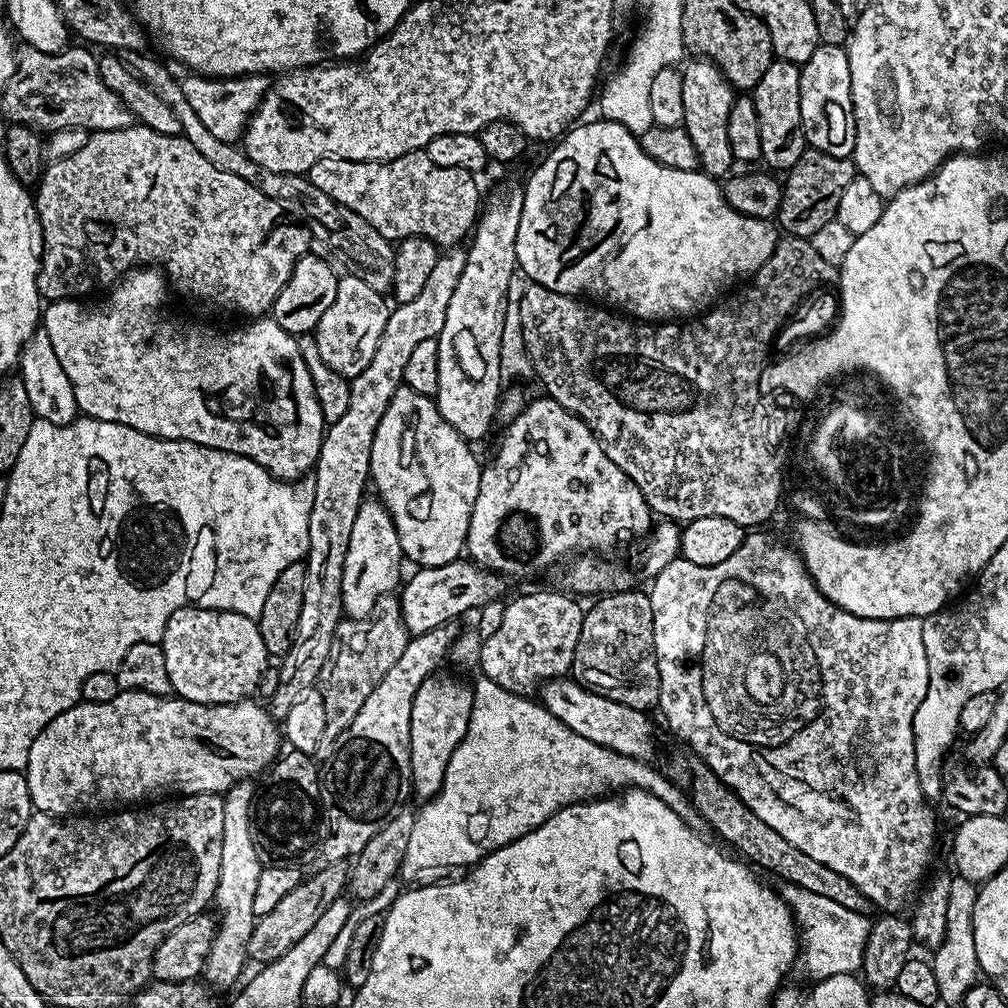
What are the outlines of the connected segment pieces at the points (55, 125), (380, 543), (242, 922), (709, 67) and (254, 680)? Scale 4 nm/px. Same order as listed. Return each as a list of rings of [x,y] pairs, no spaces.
[[[27,46],[19,49],[16,73],[2,93],[4,112],[11,123],[27,124],[48,134],[63,128],[86,128],[89,133],[122,130],[134,123],[118,94],[106,90],[106,82],[98,74],[97,57],[91,56],[87,47],[79,47],[69,46],[54,54]]]
[[[365,499],[358,510],[358,518],[354,518],[354,530],[350,530],[350,547],[346,550],[346,566],[342,570],[344,616],[361,620],[374,610],[378,598],[395,593],[402,584],[400,563],[405,560],[392,515],[379,499]]]
[[[241,782],[223,793],[222,866],[214,897],[214,908],[220,911],[220,916],[218,915],[216,925],[216,937],[210,946],[210,954],[206,958],[202,973],[203,979],[216,990],[232,987],[235,989],[241,983],[245,975],[244,962],[248,962],[250,958],[248,955],[250,934],[258,919],[254,914],[254,894],[258,887],[258,874],[262,865],[258,853],[254,851],[254,838],[250,838],[254,803],[254,788],[252,792],[250,785],[251,783]]]
[[[692,58],[682,68],[683,127],[698,150],[699,171],[713,178],[727,177],[733,161],[730,138],[726,135],[726,122],[730,118],[730,106],[734,99],[731,82],[718,70],[712,60]]]
[[[213,608],[174,610],[166,622],[162,647],[173,693],[195,704],[233,704],[249,699],[270,665],[259,623],[242,614]]]

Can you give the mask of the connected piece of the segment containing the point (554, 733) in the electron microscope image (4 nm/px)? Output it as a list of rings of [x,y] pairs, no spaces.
[[[483,678],[477,680],[477,683],[475,682],[471,685],[473,692],[473,712],[469,718],[469,729],[466,730],[462,742],[458,744],[457,749],[450,756],[441,790],[435,797],[423,805],[422,808],[424,809],[419,809],[416,812],[414,830],[410,830],[410,843],[406,846],[406,854],[404,855],[403,871],[405,873],[428,872],[431,868],[460,868],[459,870],[464,870],[469,866],[475,866],[488,853],[498,850],[502,846],[506,846],[526,834],[530,834],[530,830],[542,826],[542,822],[549,820],[555,812],[562,810],[567,804],[582,804],[585,800],[599,800],[607,797],[609,794],[619,794],[629,788],[637,788],[643,792],[649,792],[654,798],[666,802],[666,806],[670,806],[670,810],[674,810],[674,814],[678,814],[678,818],[685,820],[692,828],[699,829],[701,827],[702,821],[700,815],[692,807],[692,801],[688,799],[685,791],[678,785],[672,783],[661,769],[659,772],[658,769],[651,768],[653,765],[649,761],[630,758],[626,754],[618,754],[606,746],[598,746],[598,742],[590,742],[590,738],[582,738],[582,734],[574,734],[574,730],[570,730],[570,726],[566,726],[558,718],[554,718],[554,714],[547,712],[543,703],[537,702],[535,699],[532,701],[532,698],[528,696],[519,696],[510,690],[502,690],[502,686],[498,686],[498,682],[490,682]]]

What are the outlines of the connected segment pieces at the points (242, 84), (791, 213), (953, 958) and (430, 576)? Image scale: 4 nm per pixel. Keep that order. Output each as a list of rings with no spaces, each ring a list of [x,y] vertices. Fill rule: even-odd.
[[[188,74],[180,80],[182,94],[186,94],[186,102],[198,114],[206,130],[214,134],[214,138],[222,138],[222,142],[236,144],[243,137],[249,120],[263,102],[265,92],[272,87],[273,77],[268,74],[250,76],[201,76]]]
[[[809,147],[798,158],[793,168],[787,169],[782,180],[780,194],[780,211],[778,213],[779,227],[789,236],[811,238],[818,234],[818,229],[826,226],[836,218],[838,202],[846,191],[846,186],[857,175],[856,165],[847,156],[831,156]]]
[[[959,874],[948,880],[948,894],[951,899],[946,906],[946,934],[943,942],[934,950],[936,957],[931,957],[930,963],[934,970],[934,978],[938,978],[938,994],[940,1004],[963,1005],[966,990],[978,983],[980,963],[974,950],[974,902],[976,901],[977,885],[971,880],[962,878]]]
[[[468,558],[452,560],[442,566],[417,567],[415,571],[409,580],[407,577],[403,581],[398,592],[402,619],[412,636],[421,636],[426,634],[426,630],[459,621],[463,612],[468,612],[471,608],[479,610],[485,604],[501,599],[509,584],[500,573],[473,564]]]

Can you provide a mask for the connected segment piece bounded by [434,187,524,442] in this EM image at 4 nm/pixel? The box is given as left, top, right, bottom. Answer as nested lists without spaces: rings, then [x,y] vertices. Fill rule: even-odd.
[[[519,187],[512,188],[509,192],[496,192],[489,200],[487,197],[470,243],[467,245],[466,266],[458,278],[458,286],[454,286],[450,306],[446,306],[446,322],[438,337],[438,390],[434,397],[436,409],[442,414],[442,418],[446,418],[446,422],[450,422],[450,426],[454,426],[454,430],[458,430],[458,434],[469,442],[482,439],[496,420],[496,405],[500,402],[502,391],[500,378],[502,326],[508,305],[510,278],[518,272],[516,239],[518,222],[522,222],[523,205],[524,194]]]

